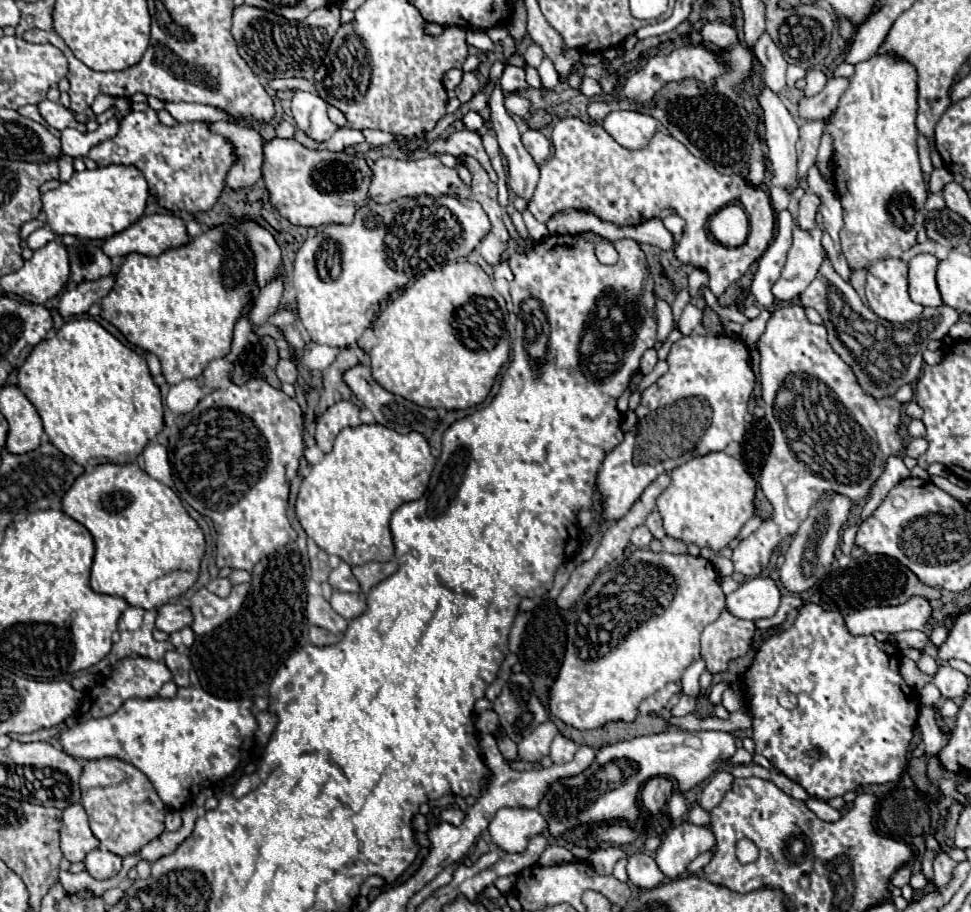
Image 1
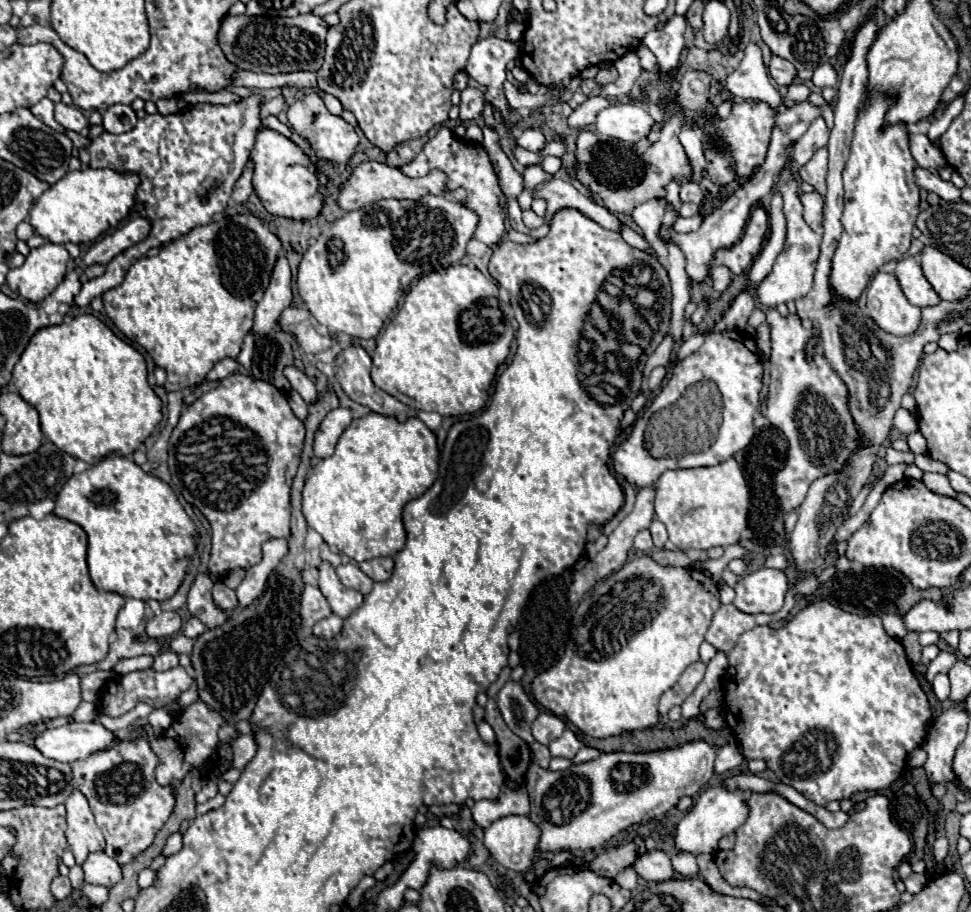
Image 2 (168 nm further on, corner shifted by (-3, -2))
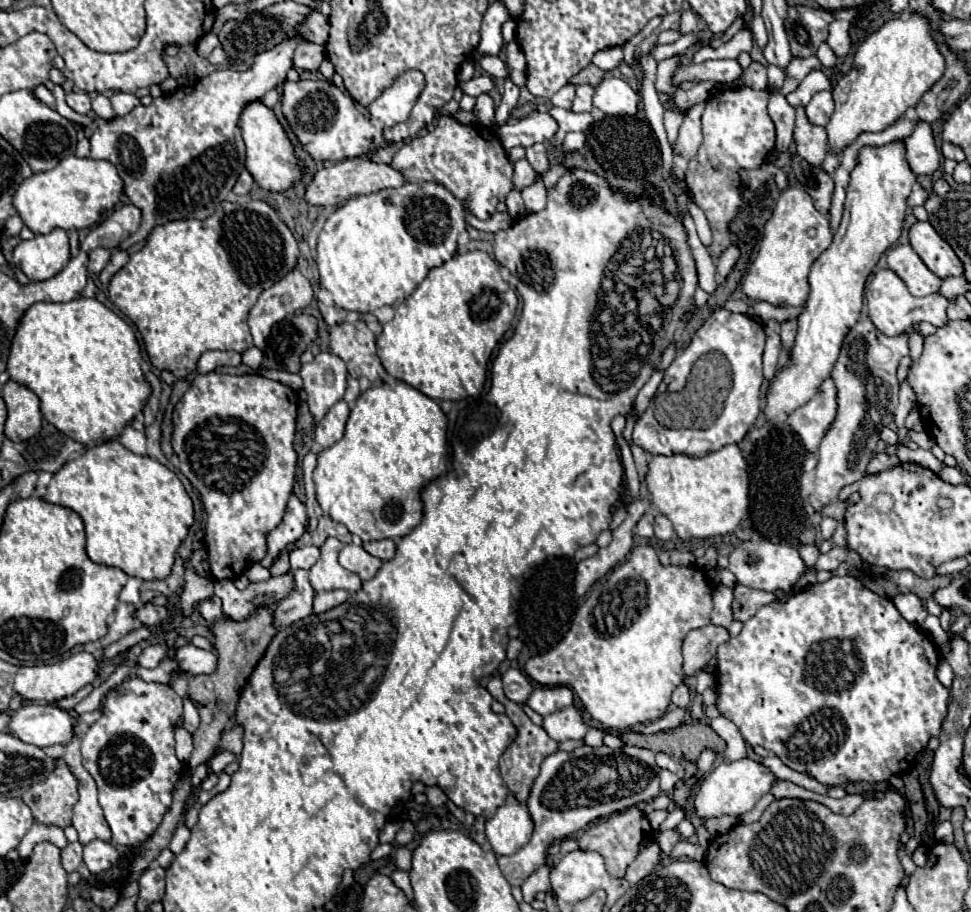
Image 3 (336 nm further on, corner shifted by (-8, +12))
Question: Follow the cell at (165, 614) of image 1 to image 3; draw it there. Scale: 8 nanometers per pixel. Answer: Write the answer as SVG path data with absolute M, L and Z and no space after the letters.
M141 604L135 612L133 612L133 616L137 618L137 620L141 620L141 624L145 624L145 626L157 626L157 624L161 624L163 620L167 620L169 618L169 612L167 612L167 608L165 606L155 606L155 604Z

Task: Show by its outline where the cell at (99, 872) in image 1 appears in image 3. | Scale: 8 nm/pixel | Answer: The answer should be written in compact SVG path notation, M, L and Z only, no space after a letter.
M93 840L83 846L83 862L91 874L101 874L109 870L117 860L119 860L119 852L109 842Z

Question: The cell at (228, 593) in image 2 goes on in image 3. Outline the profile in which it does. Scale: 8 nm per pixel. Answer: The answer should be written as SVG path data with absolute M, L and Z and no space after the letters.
M291 574L249 584L245 590L237 590L231 580L215 582L215 594L223 600L223 614L237 622L249 618L259 606L275 606L281 598L287 598L291 592L293 592Z

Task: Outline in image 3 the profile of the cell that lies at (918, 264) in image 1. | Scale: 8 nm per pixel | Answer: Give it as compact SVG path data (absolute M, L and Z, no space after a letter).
M899 244L887 252L887 268L893 270L907 284L913 296L939 292L941 278L923 264L923 260L909 244Z

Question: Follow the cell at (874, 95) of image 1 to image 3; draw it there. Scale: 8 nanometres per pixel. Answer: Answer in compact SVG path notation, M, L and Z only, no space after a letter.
M899 140L889 142L885 146L879 148L871 148L865 146L859 152L859 164L855 166L855 170L851 172L851 182L847 186L847 200L845 200L845 210L843 210L843 218L839 228L833 234L833 244L813 262L811 272L809 272L809 296L805 302L803 312L797 318L797 336L795 336L795 344L793 348L787 352L785 362L781 366L781 370L775 374L769 390L767 390L767 400L765 400L765 418L777 426L777 424L785 424L787 416L803 406L805 402L809 402L817 390L821 388L821 382L825 378L829 378L845 334L855 326L855 322L859 320L861 314L861 302L863 302L863 288L867 282L867 276L873 272L875 264L879 262L881 254L893 244L897 242L897 238L901 236L901 228L903 228L903 218L905 218L905 202L911 194L911 188L915 184L915 174L909 170L909 164L905 162L905 148Z

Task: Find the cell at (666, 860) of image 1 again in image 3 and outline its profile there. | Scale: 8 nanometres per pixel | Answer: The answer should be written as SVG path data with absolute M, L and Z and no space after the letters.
M741 758L735 762L723 760L709 776L703 778L697 798L695 798L695 810L701 818L713 818L713 816L741 816L743 812L751 810L761 796L765 796L773 782L777 782L777 776L759 760L753 758Z

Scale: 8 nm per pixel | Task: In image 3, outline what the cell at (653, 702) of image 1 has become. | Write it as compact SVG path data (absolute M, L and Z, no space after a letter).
M707 624L703 628L691 630L683 642L683 670L687 676L705 668L705 664L715 656L717 646L729 640L729 632L723 626Z

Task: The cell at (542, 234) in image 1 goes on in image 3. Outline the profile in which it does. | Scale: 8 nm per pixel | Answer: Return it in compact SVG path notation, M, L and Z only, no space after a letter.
M541 176L527 188L521 190L521 196L525 200L525 208L527 212L539 212L545 208L545 200L547 200L547 190L545 184L541 180Z

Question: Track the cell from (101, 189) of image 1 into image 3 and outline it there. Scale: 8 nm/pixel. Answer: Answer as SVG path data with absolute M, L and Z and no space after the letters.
M69 156L53 170L25 178L13 196L13 208L33 234L47 234L53 228L79 230L93 226L103 210L113 208L121 190L123 182L111 162Z

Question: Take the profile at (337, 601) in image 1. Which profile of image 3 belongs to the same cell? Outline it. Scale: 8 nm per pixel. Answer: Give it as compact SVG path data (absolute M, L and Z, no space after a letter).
M327 538L321 546L321 558L317 564L309 570L309 580L315 592L323 590L335 590L345 588L349 592L357 592L361 588L361 578L349 570L345 570L339 562L339 550L343 548L343 542L337 538Z

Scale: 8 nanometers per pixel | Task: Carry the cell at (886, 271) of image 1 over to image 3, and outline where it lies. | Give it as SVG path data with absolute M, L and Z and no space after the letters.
M889 268L879 270L873 276L873 280L869 282L869 286L865 290L865 298L867 298L867 308L869 308L867 316L877 326L877 330L885 336L903 334L907 328L911 328L911 324L923 322L923 320L931 322L933 326L945 326L947 324L945 308L949 302L945 296L941 296L937 292L937 294L929 294L925 297L915 297L907 290L905 282L895 272L891 272Z

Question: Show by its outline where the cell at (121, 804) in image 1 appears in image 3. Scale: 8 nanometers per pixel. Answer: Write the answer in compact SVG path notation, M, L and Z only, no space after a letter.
M137 676L125 680L121 686L105 694L101 718L89 726L81 738L81 754L85 770L95 778L99 788L99 804L103 808L105 820L111 826L115 844L137 846L145 842L161 824L165 812L171 806L171 794L175 782L183 774L183 762L175 756L175 724L183 714L183 700L173 692L171 686L149 684Z

